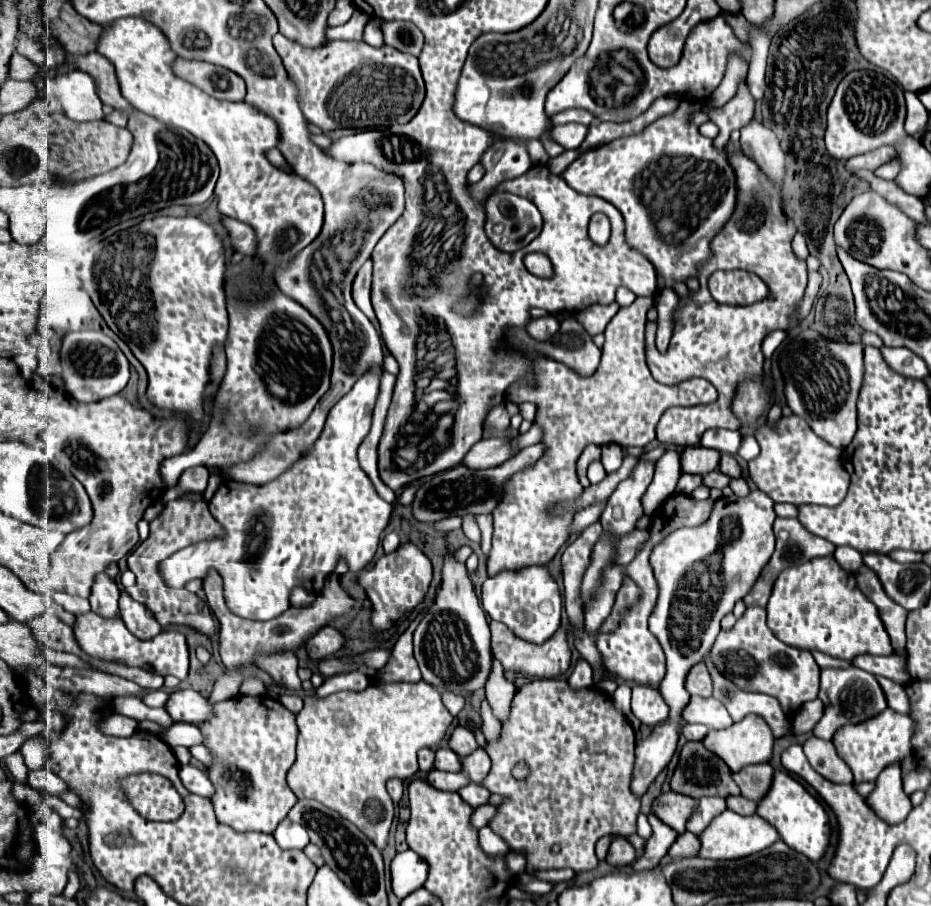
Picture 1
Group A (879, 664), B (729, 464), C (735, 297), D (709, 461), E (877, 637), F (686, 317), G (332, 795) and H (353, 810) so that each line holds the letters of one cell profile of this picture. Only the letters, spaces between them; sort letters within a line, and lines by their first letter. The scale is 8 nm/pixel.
A
B
C
D
E
F
G H

